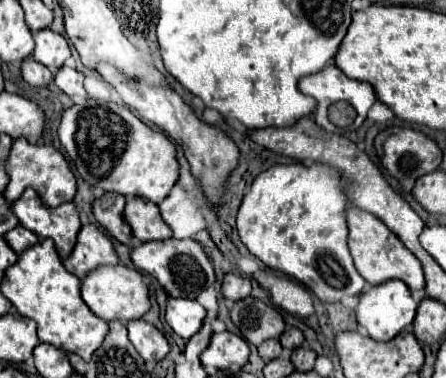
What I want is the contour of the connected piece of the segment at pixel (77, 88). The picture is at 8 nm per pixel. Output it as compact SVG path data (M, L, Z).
M62 66L58 70L58 74L54 76L54 82L68 96L86 96L86 90L84 90L84 84L82 84L84 82L84 74L74 70L74 68Z

